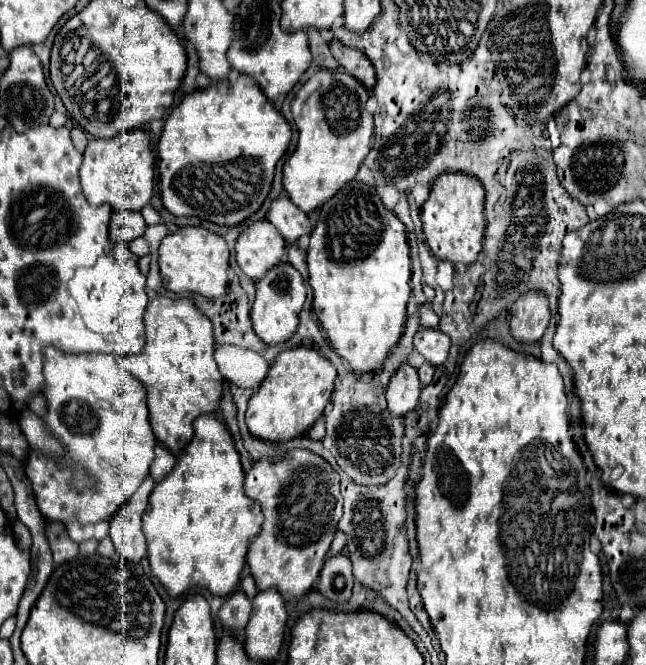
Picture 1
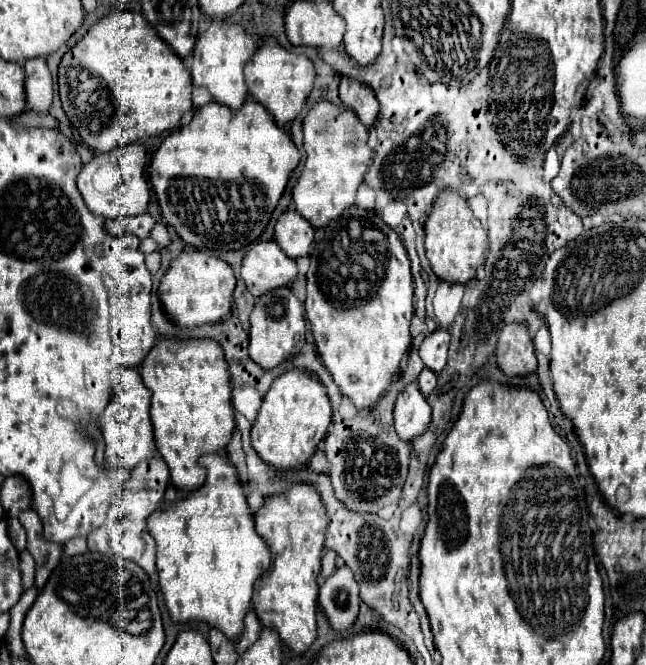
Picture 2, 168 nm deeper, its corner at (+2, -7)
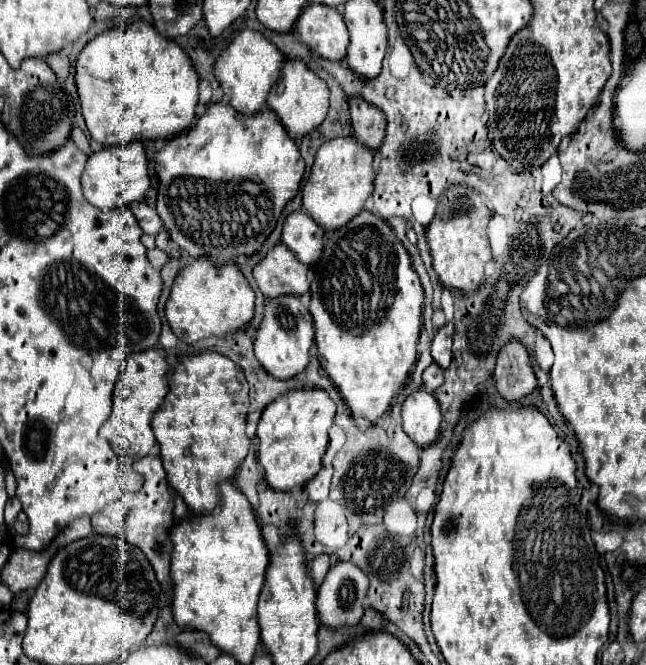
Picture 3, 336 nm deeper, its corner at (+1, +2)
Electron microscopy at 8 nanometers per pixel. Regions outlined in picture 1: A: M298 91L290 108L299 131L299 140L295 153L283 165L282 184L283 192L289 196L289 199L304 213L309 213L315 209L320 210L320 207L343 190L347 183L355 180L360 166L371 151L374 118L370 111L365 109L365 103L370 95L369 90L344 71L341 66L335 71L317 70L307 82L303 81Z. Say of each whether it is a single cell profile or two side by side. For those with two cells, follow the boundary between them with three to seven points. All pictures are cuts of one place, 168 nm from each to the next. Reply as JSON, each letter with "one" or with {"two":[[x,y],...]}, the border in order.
{"A":"one"}

